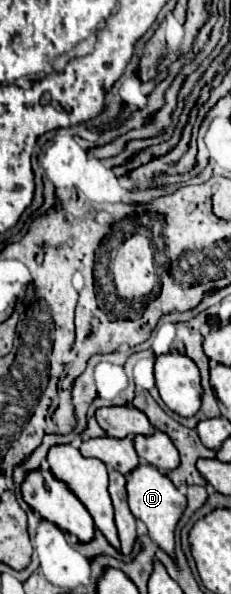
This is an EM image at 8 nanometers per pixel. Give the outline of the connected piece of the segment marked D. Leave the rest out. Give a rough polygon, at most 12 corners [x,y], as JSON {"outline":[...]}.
{"outline":[[152,464],[128,474],[132,514],[174,554],[186,496]]}

